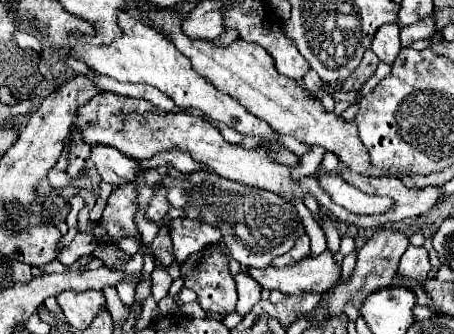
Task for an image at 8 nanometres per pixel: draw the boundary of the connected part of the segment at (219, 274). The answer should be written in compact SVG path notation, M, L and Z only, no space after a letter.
M209 245L203 251L199 251L199 255L191 255L191 259L187 259L185 265L181 265L181 277L185 279L185 287L197 293L197 301L205 311L219 311L221 315L229 315L235 311L235 303L237 303L235 281L229 273L227 257L219 247Z

